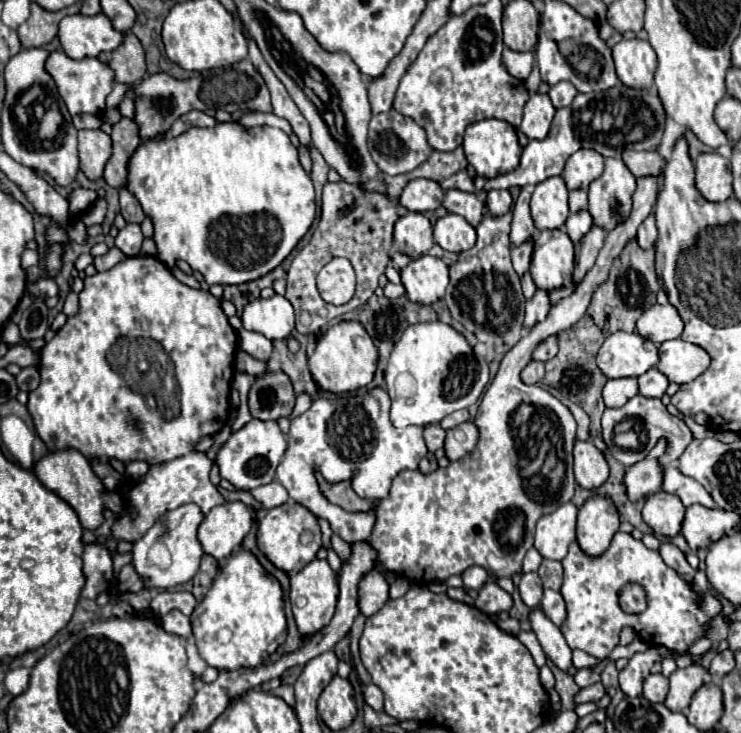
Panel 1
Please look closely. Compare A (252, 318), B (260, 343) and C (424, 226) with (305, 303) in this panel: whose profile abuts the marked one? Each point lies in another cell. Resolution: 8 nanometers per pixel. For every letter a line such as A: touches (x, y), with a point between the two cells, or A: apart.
A: touches (293, 310)
B: apart
C: touches (393, 229)

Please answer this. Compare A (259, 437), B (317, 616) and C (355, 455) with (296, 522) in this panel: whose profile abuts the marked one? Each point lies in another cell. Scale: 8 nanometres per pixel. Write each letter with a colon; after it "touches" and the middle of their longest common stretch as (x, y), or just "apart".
A: apart
B: touches (303, 568)
C: touches (304, 506)

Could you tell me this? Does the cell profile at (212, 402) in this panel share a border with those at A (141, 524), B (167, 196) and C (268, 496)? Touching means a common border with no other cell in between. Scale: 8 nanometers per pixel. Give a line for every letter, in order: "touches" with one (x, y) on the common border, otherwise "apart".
A: touches (172, 460)
B: touches (162, 261)
C: apart

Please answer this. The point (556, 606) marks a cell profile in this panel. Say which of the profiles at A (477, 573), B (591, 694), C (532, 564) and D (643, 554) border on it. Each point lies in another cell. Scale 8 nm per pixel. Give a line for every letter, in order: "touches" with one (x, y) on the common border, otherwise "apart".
A: apart
B: apart
C: apart
D: touches (565, 607)

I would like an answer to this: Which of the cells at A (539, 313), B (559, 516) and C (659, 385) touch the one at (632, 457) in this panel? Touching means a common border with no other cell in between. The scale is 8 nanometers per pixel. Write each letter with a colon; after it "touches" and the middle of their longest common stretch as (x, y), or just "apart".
A: apart
B: apart
C: touches (648, 396)

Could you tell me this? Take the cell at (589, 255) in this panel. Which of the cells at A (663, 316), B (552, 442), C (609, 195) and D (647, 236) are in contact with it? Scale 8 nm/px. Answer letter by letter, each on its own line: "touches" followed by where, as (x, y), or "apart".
A: apart
B: touches (594, 261)
C: touches (600, 226)
D: apart

